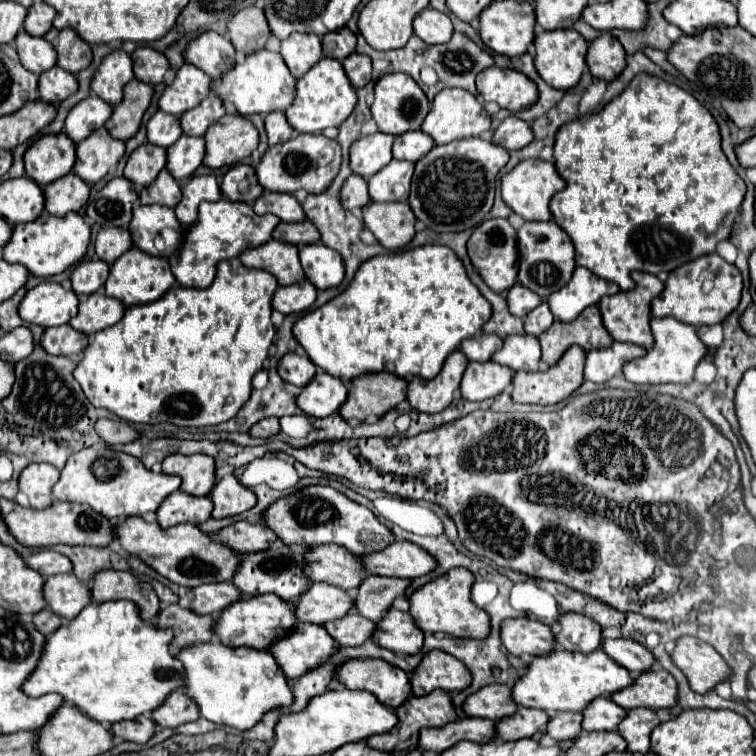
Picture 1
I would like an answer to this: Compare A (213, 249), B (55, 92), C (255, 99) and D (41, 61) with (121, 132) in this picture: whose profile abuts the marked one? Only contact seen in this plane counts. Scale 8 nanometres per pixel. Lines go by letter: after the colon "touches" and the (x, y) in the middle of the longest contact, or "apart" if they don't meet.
A: apart
B: apart
C: apart
D: apart

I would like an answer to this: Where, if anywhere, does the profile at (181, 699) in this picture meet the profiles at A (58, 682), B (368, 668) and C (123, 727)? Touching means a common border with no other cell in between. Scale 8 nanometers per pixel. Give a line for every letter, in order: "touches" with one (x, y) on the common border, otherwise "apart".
A: touches (164, 699)
B: apart
C: touches (153, 721)

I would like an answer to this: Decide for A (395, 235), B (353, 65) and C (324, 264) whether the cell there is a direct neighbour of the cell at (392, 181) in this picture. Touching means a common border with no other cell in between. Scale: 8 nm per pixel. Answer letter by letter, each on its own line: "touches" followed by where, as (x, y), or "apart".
A: touches (389, 202)
B: apart
C: apart

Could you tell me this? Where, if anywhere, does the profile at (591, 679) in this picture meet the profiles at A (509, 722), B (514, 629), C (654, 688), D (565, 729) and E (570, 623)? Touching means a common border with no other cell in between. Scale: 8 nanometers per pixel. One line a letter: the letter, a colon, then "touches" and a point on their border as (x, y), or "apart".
A: touches (535, 708)
B: touches (541, 654)
C: touches (622, 688)
D: touches (565, 711)
E: touches (576, 651)

